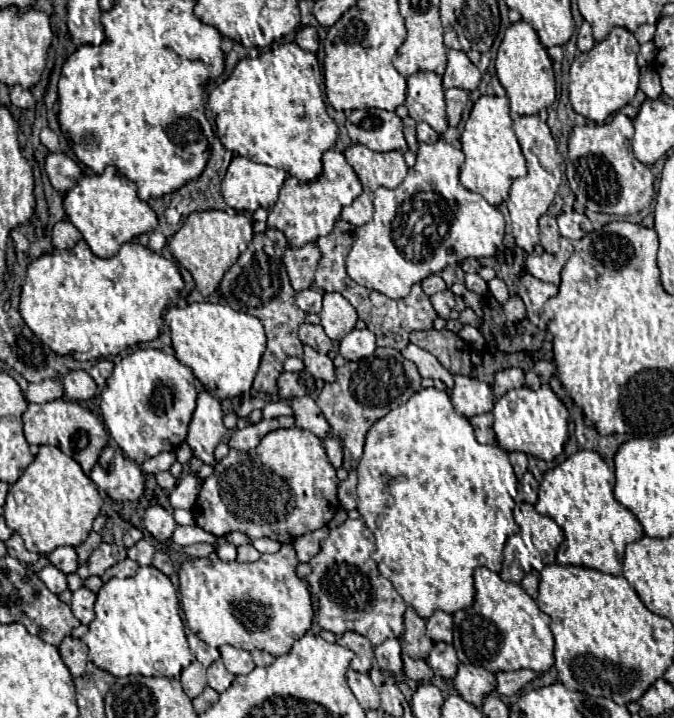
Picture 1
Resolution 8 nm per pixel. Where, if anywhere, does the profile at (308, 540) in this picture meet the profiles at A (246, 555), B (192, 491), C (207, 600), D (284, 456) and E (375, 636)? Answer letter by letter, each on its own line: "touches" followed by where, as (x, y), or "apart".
A: apart
B: apart
C: touches (295, 552)
D: touches (308, 533)
E: touches (320, 545)

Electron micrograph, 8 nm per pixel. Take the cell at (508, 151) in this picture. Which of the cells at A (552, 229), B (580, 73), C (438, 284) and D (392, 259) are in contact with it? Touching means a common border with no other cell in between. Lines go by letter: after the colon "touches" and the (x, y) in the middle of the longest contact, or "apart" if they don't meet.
A: apart
B: apart
C: apart
D: touches (466, 187)

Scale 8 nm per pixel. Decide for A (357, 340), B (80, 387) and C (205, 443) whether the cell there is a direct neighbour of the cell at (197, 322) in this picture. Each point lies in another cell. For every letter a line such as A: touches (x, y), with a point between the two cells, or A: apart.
A: apart
B: apart
C: touches (212, 394)

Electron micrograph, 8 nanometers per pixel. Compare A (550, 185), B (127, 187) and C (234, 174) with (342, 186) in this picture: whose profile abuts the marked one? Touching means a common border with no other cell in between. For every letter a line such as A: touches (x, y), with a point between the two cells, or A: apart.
A: apart
B: apart
C: touches (278, 193)

